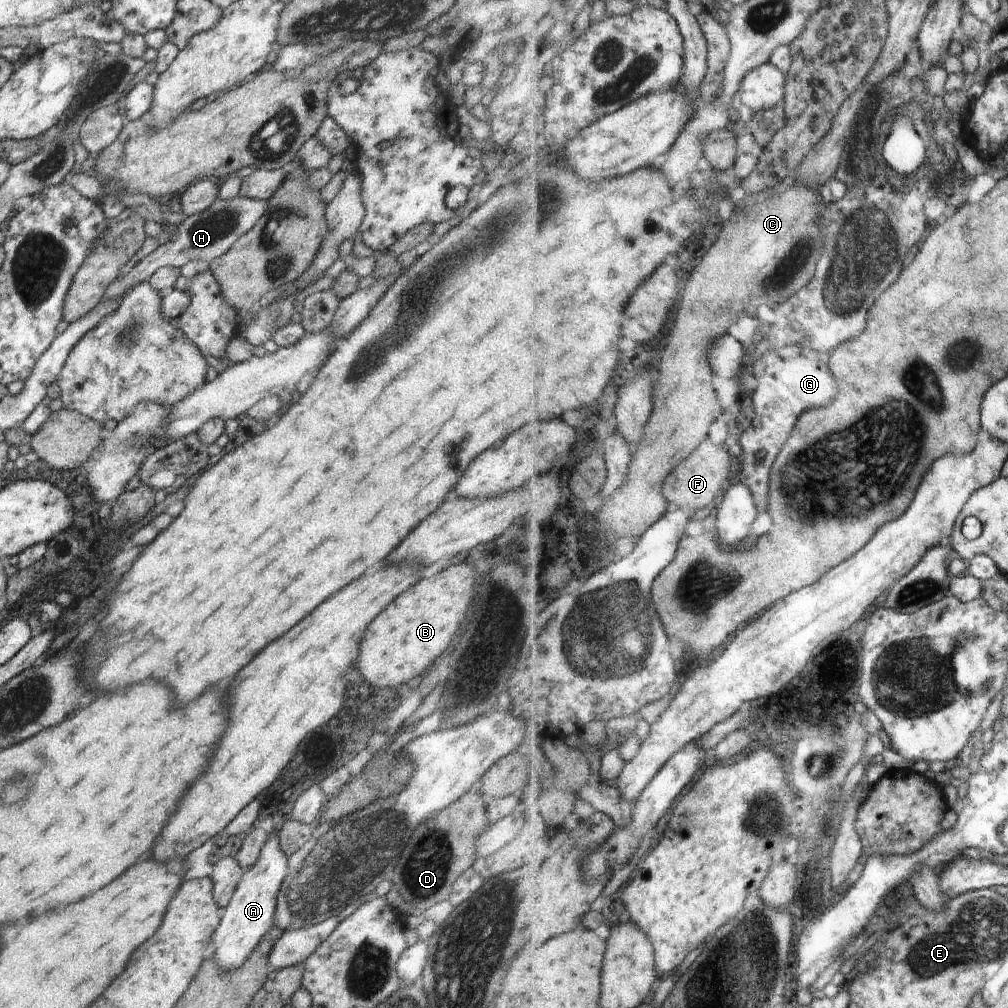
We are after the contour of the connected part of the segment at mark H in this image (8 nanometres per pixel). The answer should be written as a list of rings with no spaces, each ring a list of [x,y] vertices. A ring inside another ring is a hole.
[[[238,194],[233,199],[217,199],[202,212],[188,215],[184,221],[176,226],[173,235],[167,242],[160,245],[144,259],[139,261],[132,270],[122,278],[117,278],[107,286],[103,300],[122,298],[130,288],[147,281],[154,272],[165,266],[183,267],[190,261],[212,262],[219,256],[226,254],[230,247],[246,234],[264,214],[268,200],[256,200]]]

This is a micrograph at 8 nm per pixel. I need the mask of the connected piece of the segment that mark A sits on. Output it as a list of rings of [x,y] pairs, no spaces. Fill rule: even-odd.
[[[273,832],[262,847],[256,864],[243,873],[230,902],[225,906],[220,924],[211,936],[214,952],[207,957],[223,971],[239,969],[262,937],[271,930],[277,907],[277,894],[287,872],[287,856],[280,849],[278,834]]]

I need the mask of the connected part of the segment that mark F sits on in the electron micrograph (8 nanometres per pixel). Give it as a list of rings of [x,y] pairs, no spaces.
[[[712,440],[704,442],[700,446],[700,450],[696,450],[690,460],[686,460],[674,472],[674,476],[670,476],[670,480],[666,480],[666,498],[672,504],[678,506],[686,506],[686,508],[708,508],[712,506],[718,496],[722,496],[728,489],[728,480],[732,474],[732,454],[728,450],[728,446],[718,446]]]

